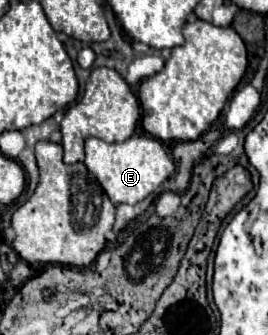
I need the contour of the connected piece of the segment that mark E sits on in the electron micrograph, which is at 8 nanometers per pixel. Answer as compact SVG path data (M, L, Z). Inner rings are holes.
M133 134L120 144L108 144L100 138L88 138L84 164L96 176L114 204L140 202L174 174L174 161L163 143L156 138L138 134Z

